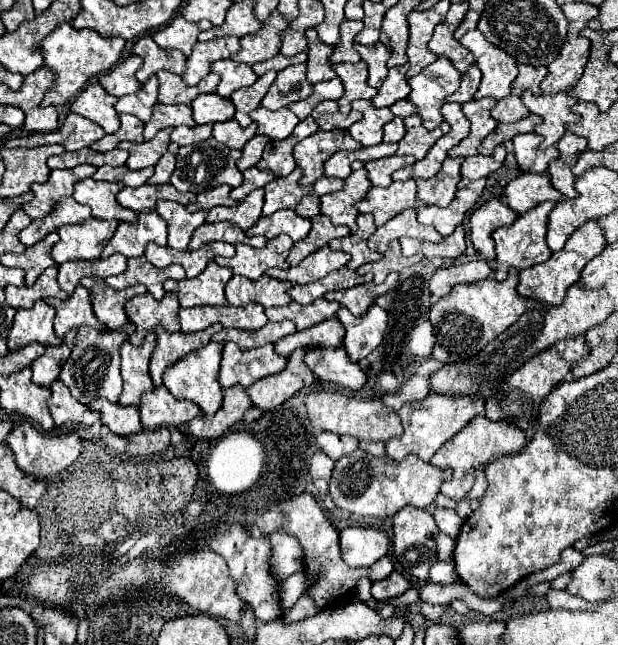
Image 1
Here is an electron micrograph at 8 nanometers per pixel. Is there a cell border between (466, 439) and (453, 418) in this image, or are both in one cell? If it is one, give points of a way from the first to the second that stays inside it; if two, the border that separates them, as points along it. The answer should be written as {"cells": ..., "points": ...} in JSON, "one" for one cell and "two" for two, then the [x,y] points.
{"cells":"two","points":[[428,462],[445,442],[454,438],[455,434],[466,428],[467,424],[470,424],[477,416],[484,415]]}

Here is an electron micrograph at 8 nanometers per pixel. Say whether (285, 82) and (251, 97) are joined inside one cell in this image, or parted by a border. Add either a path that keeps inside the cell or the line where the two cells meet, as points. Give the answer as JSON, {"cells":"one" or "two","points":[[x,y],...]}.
{"cells":"two","points":[[261,105],[261,100],[263,100],[265,94],[267,94],[267,90],[269,90],[271,84],[275,82],[275,78],[277,77],[278,73]]}

